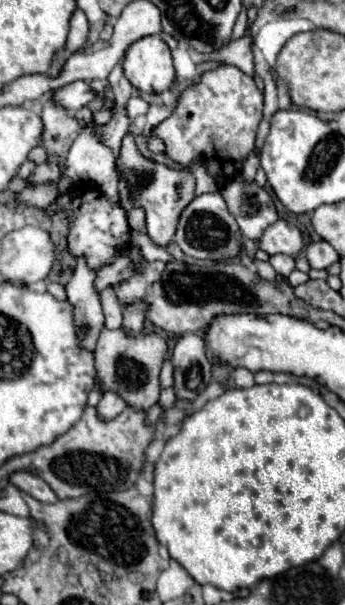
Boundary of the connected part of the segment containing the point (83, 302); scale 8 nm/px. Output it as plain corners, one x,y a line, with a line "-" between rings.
77,260
75,272
67,282
67,300
73,306
73,322
79,334
79,346
87,352
95,352
97,338
103,330
103,312
99,296
93,290
95,272
87,268
85,260

